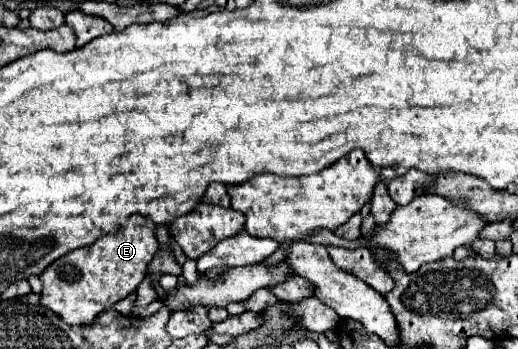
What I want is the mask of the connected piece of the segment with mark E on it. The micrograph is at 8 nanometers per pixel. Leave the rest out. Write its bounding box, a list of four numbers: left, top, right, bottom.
[40,214,158,324]

